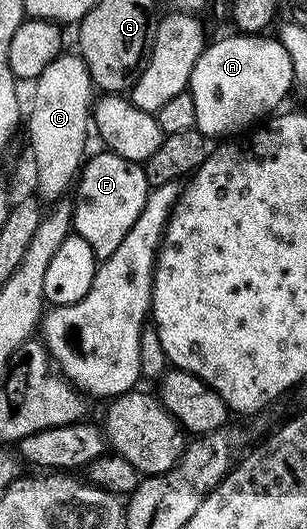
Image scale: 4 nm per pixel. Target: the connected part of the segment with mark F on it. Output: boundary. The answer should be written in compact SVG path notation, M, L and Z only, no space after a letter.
M110 151L102 152L92 152L84 160L77 176L75 201L73 200L71 211L74 236L85 239L85 243L93 247L96 259L108 257L113 255L113 251L117 251L117 246L121 239L125 239L129 227L133 227L137 215L141 215L141 207L145 207L149 192L145 171L140 162L121 159L121 155Z

